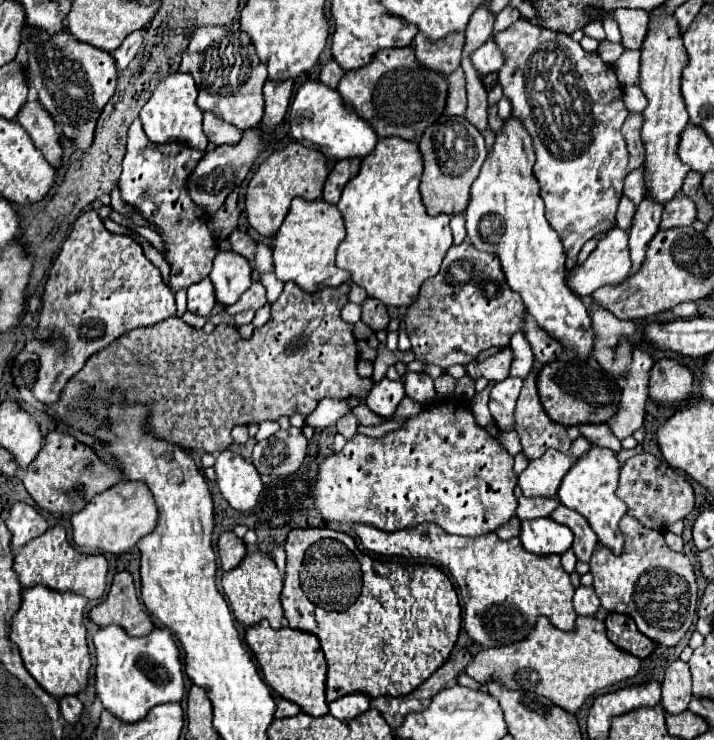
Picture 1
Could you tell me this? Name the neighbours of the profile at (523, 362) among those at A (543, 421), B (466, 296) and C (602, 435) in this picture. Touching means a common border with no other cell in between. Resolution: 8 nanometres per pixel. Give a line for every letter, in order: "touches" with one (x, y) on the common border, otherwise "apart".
A: touches (530, 371)
B: touches (513, 335)
C: apart

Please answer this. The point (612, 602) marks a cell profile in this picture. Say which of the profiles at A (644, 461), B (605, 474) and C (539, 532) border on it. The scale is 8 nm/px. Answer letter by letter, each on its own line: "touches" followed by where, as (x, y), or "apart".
A: touches (643, 524)
B: touches (623, 540)
C: apart

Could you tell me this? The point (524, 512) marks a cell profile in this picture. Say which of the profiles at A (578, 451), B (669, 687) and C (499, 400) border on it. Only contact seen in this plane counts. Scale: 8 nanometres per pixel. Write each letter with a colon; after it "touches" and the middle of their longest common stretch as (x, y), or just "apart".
A: apart
B: apart
C: apart

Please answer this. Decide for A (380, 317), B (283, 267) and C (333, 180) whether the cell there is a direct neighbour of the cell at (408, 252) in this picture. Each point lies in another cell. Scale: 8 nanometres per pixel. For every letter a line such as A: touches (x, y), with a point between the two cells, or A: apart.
A: touches (378, 300)
B: touches (340, 243)
C: touches (349, 181)

